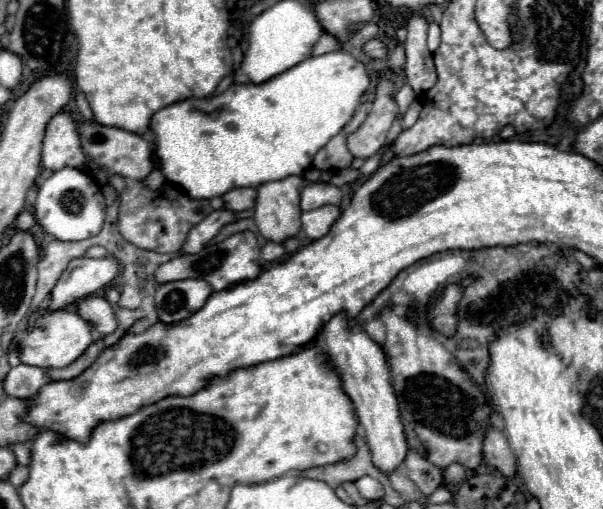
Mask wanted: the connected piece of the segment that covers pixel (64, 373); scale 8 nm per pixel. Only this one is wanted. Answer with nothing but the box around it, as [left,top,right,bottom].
[48,342,100,380]

